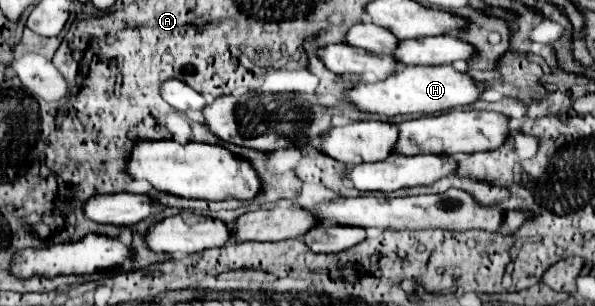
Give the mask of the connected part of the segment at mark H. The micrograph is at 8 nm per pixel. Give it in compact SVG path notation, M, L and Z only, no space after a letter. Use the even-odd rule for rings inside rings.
M402 66L384 82L376 84L358 84L350 92L350 102L364 112L398 116L398 114L438 114L452 108L462 108L478 102L486 92L474 78L466 72L458 72L452 66Z

